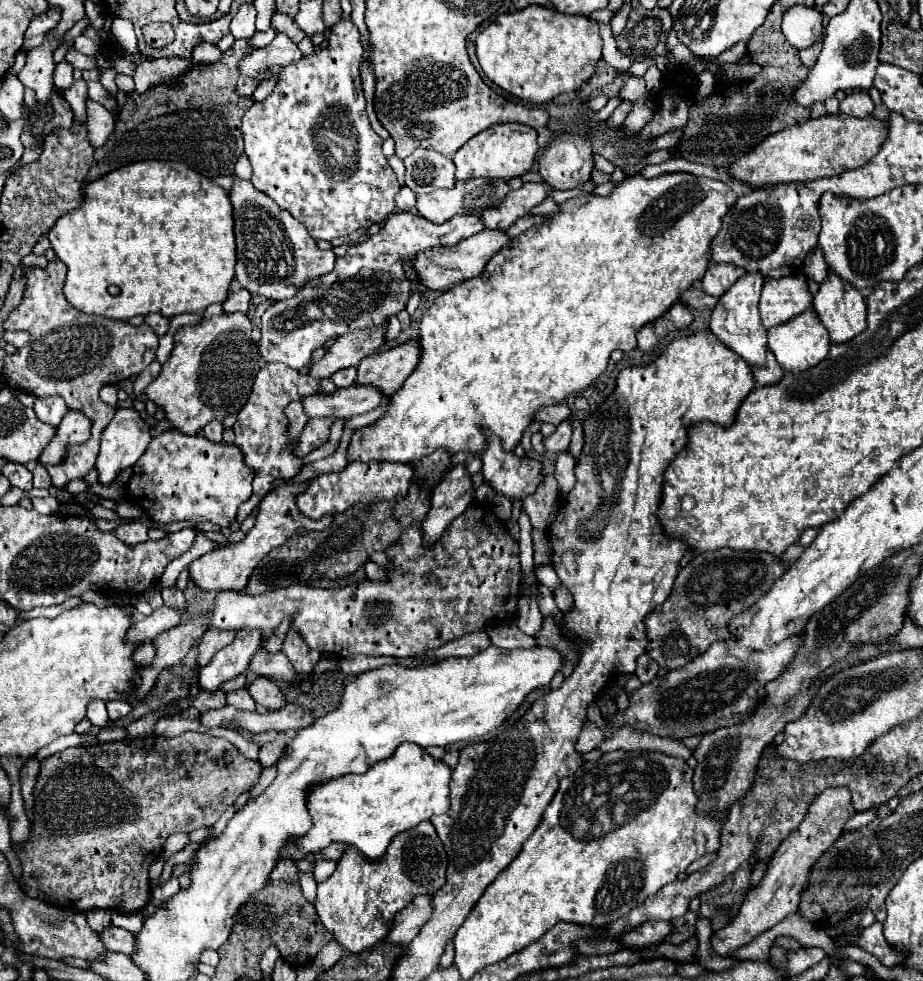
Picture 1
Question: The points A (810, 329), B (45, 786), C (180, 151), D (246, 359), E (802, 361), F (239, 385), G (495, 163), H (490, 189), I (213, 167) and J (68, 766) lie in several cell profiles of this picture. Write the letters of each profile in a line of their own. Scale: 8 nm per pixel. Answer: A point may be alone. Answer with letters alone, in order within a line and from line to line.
A E
B J
C I
D F
G
H

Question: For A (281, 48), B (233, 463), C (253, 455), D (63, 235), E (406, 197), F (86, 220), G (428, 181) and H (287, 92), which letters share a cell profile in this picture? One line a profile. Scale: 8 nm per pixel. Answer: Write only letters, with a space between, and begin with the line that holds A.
A
B
C
D F
E
G
H

